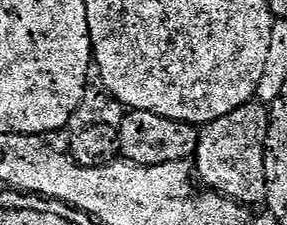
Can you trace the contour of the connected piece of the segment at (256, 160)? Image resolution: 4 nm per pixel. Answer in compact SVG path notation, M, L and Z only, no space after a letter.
M245 107L237 108L229 116L210 121L199 131L195 149L197 167L210 188L240 203L250 202L253 193L262 194L265 189L265 165L263 139L268 127L268 116L245 115Z

